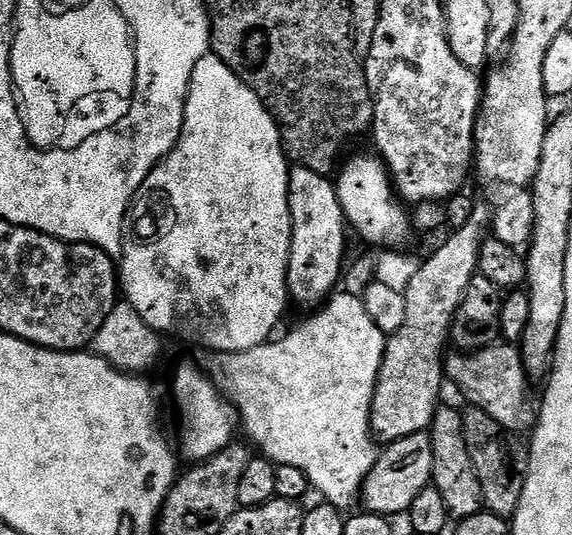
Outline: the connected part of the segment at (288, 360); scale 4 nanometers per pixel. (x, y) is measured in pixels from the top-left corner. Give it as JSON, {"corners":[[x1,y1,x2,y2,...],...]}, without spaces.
{"corners":[[340,290,338,293,332,294,327,302,322,304,312,314,316,314,312,319,305,320,300,327,293,328,288,335,281,336,282,334,280,334,278,337,261,344,260,347,254,347,248,351,212,351,206,356,208,359,201,363,201,367,210,378,214,379,216,387,223,392,224,396,229,397,230,402,235,404,238,418,241,420,242,434,244,431,252,439,250,442,256,448,259,446,263,450,260,452,266,458,276,465,294,465,296,469,301,469,301,473,305,473,305,477,309,477,312,488,316,492,319,490,323,494,320,496,326,502,331,503,334,507,347,509,347,506,354,499,356,502,360,498,365,477,373,469,377,458,377,440,371,433,371,402,373,401,373,393,377,385,377,377,381,369,383,354,387,348,387,339,383,331,377,329,377,325,373,325,373,321,365,309,362,298,358,294,350,295,349,292,342,291]]}

